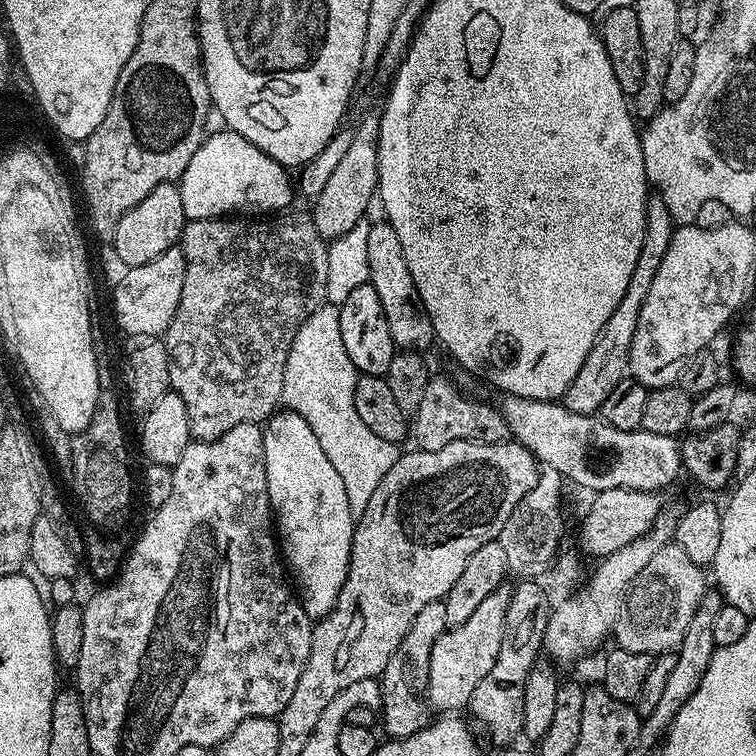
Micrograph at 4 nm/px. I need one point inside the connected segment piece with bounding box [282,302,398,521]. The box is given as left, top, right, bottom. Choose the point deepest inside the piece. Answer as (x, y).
(319, 384)

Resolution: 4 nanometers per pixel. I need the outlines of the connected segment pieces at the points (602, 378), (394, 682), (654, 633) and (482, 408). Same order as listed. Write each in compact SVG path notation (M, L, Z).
M659 198L649 199L646 206L646 230L642 238L642 254L638 254L638 263L634 266L630 286L626 286L622 302L618 302L606 326L602 326L594 346L590 346L590 354L586 354L586 362L582 362L582 370L578 370L574 382L562 397L564 407L569 408L574 414L597 415L602 402L610 398L614 386L621 384L629 375L630 342L634 342L634 330L638 330L638 314L642 310L642 302L646 302L646 294L650 294L650 282L654 282L654 274L658 274L658 266L662 266L662 258L666 258L666 250L670 246L673 231L672 215L670 210L666 210L666 202Z
M435 600L425 606L414 618L410 630L406 630L406 638L390 654L390 662L386 662L386 670L378 677L382 702L378 709L379 719L384 720L387 735L392 738L410 736L422 730L429 723L429 705L426 703L425 693L428 691L428 674L430 672L430 650L434 650L434 642L448 628L446 622L446 606Z
M674 542L662 546L662 550L650 558L642 574L638 574L628 587L616 619L615 647L653 658L661 652L675 652L682 642L682 634L686 634L686 626L690 626L690 618L694 618L694 610L698 610L704 597L704 576L706 580L705 569L690 562L686 550Z
M433 375L429 379L422 402L410 420L410 436L416 439L415 447L422 452L442 450L450 442L482 442L483 444L503 444L509 439L506 418L502 418L495 403L475 400L456 389L452 380Z

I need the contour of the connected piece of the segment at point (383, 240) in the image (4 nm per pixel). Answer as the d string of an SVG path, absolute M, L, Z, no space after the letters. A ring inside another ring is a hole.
M386 222L379 223L371 225L370 243L366 246L368 283L374 286L382 301L382 314L386 316L385 327L390 330L397 349L423 353L424 348L434 344L432 323L414 286L414 278L410 278L410 266L406 266L406 254L402 254L402 242L398 242L398 234L394 234Z

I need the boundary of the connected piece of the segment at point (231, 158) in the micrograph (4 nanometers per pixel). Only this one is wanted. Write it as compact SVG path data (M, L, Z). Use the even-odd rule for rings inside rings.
M223 131L212 135L205 135L204 141L198 146L194 158L190 158L190 166L182 173L178 187L182 194L182 210L188 220L219 220L229 214L236 214L241 208L241 213L252 214L278 214L289 207L294 194L294 184L288 181L289 169L283 168L274 158L270 158L258 146L246 142L242 134Z

